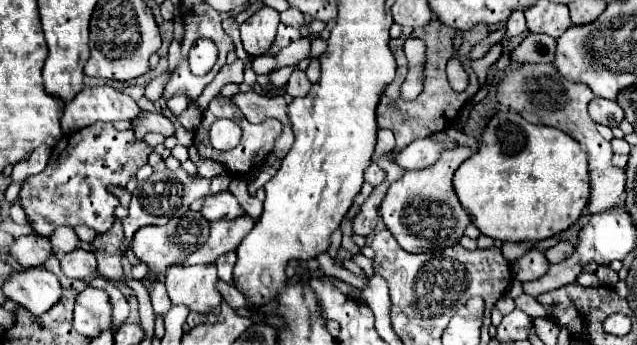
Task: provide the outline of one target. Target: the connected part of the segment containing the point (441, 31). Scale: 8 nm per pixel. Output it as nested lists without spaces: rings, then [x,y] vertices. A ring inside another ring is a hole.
[[[432,19],[428,21],[428,25],[424,27],[418,27],[412,31],[410,37],[418,37],[426,43],[426,65],[424,65],[424,89],[422,93],[414,99],[414,101],[406,101],[402,99],[400,95],[400,85],[404,83],[404,77],[408,75],[408,61],[406,61],[406,55],[404,55],[404,41],[406,37],[400,35],[398,39],[390,39],[390,51],[394,53],[396,57],[396,63],[398,63],[398,71],[396,71],[396,79],[386,87],[386,91],[382,93],[380,97],[380,103],[378,103],[378,109],[376,109],[376,121],[378,121],[378,127],[386,127],[390,129],[394,135],[396,135],[396,153],[400,149],[404,149],[404,145],[410,145],[414,139],[420,139],[420,137],[428,137],[428,135],[434,135],[434,133],[440,133],[440,131],[446,131],[450,127],[454,127],[460,111],[464,109],[464,105],[468,105],[472,101],[472,97],[480,91],[480,81],[476,77],[476,73],[470,69],[472,65],[472,59],[470,59],[470,51],[474,49],[474,45],[482,43],[486,37],[490,35],[488,27],[486,25],[476,25],[464,33],[460,33],[460,39],[462,39],[462,45],[460,49],[456,51],[456,55],[460,57],[460,61],[464,63],[464,69],[468,71],[470,75],[470,85],[466,87],[466,91],[462,93],[456,93],[450,83],[448,83],[448,77],[446,77],[446,63],[448,59],[454,55],[454,49],[450,45],[450,27],[442,25],[440,21]],[[388,99],[396,99],[398,101],[398,107],[400,111],[394,113],[390,111],[388,107]]]

